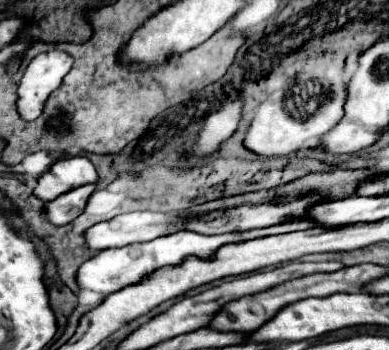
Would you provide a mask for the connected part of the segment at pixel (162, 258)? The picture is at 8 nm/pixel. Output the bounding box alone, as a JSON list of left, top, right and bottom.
[78,221,322,293]

